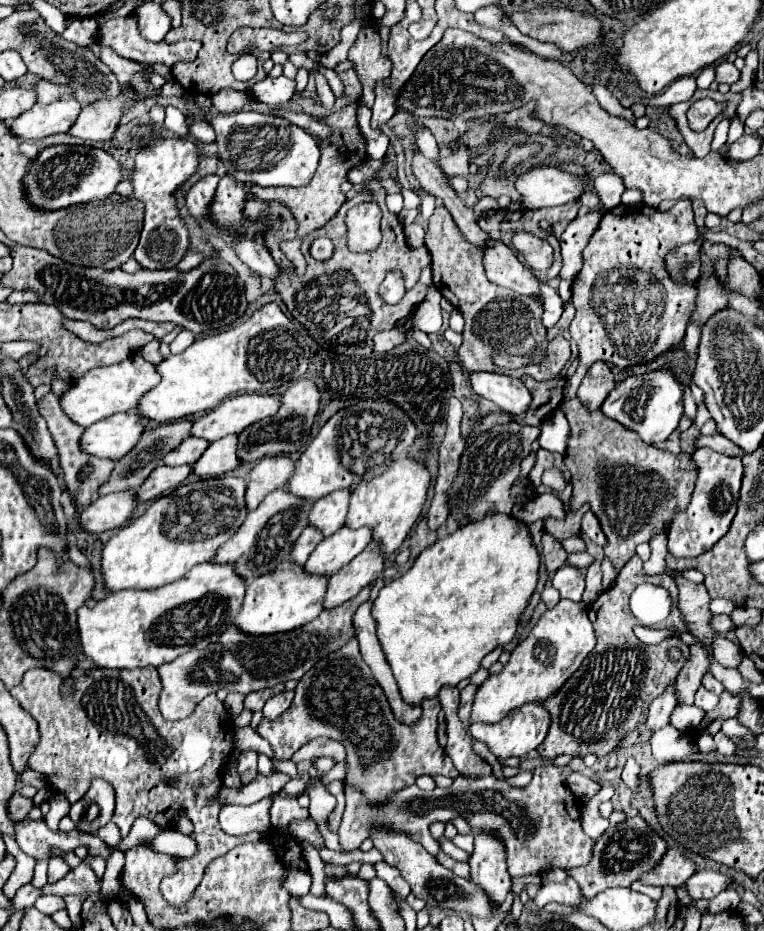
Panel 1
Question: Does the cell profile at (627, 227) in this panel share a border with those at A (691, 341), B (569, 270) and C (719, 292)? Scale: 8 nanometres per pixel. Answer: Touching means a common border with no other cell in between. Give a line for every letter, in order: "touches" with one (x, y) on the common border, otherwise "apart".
A: touches (686, 329)
B: touches (585, 246)
C: touches (695, 303)

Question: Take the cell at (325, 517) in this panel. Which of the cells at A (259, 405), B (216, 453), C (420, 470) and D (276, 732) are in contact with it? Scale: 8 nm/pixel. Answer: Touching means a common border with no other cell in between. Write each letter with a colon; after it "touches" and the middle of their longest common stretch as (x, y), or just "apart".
A: apart
B: apart
C: touches (348, 506)
D: apart

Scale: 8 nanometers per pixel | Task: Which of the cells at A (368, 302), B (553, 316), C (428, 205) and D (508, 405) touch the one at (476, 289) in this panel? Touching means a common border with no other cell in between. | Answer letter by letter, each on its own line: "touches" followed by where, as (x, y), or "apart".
A: touches (429, 253)
B: touches (542, 313)
C: touches (431, 214)
D: touches (496, 373)

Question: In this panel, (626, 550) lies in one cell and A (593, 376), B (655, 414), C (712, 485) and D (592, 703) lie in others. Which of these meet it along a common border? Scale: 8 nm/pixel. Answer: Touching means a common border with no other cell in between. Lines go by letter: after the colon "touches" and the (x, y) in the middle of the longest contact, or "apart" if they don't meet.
A: touches (586, 407)
B: touches (628, 428)
C: touches (691, 494)
D: touches (625, 564)

